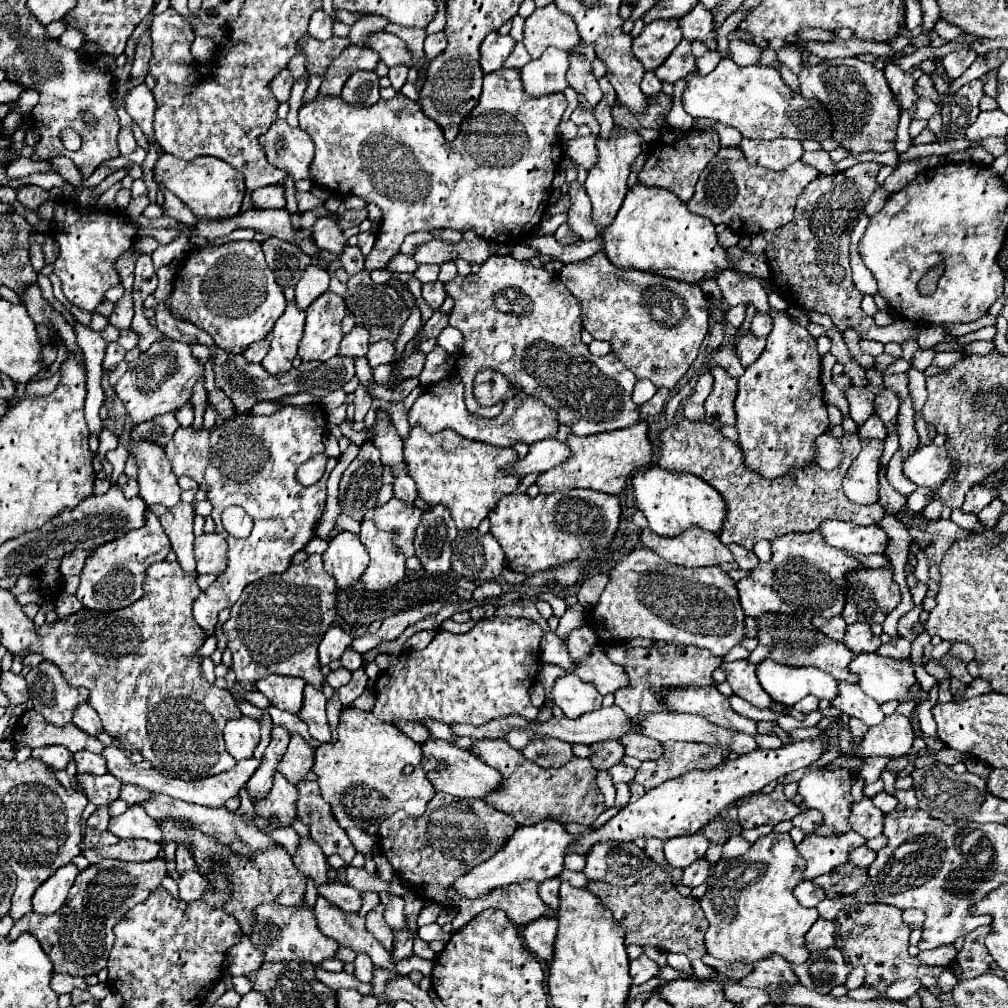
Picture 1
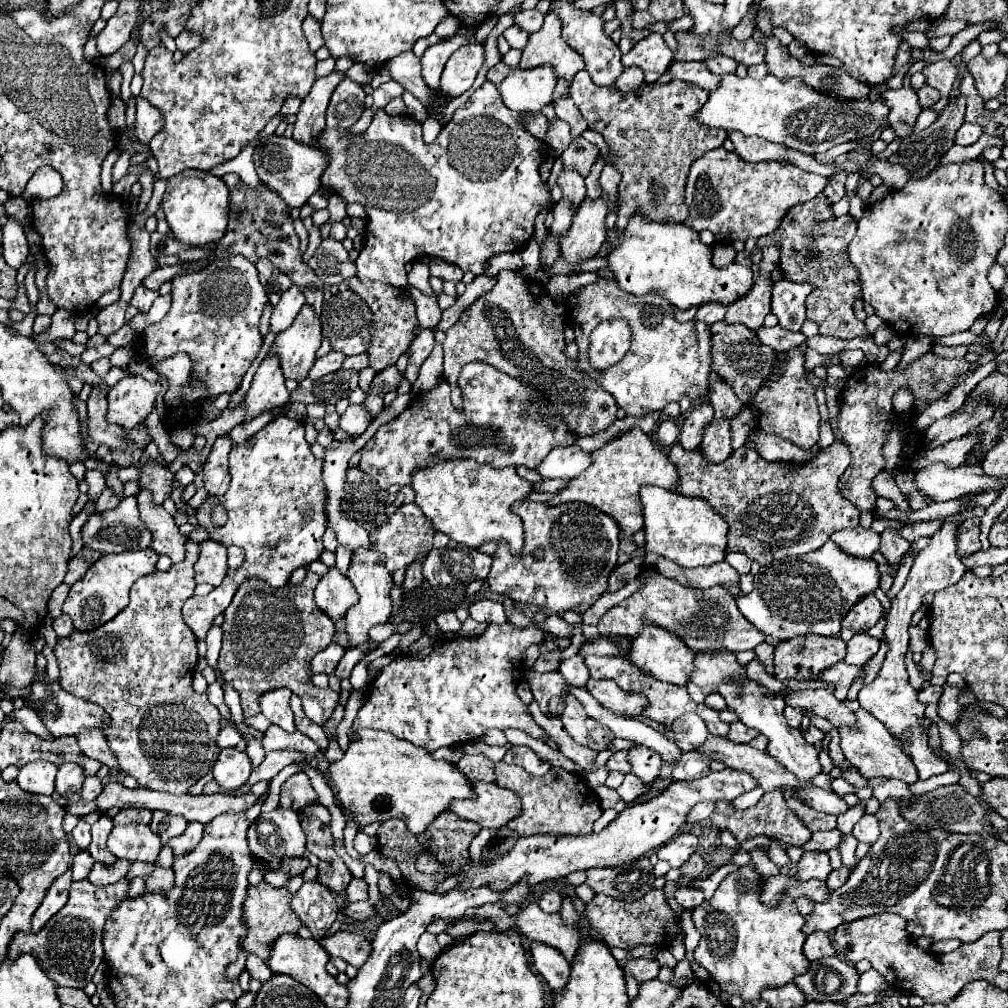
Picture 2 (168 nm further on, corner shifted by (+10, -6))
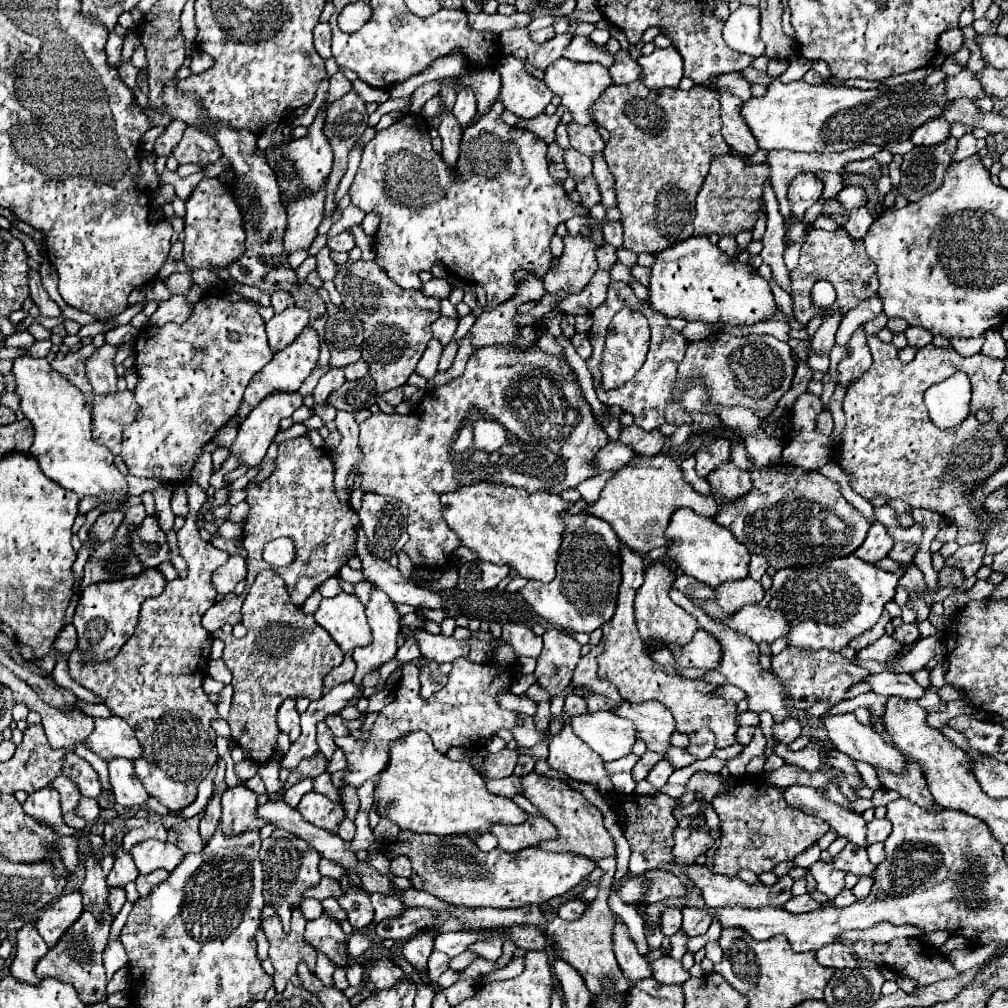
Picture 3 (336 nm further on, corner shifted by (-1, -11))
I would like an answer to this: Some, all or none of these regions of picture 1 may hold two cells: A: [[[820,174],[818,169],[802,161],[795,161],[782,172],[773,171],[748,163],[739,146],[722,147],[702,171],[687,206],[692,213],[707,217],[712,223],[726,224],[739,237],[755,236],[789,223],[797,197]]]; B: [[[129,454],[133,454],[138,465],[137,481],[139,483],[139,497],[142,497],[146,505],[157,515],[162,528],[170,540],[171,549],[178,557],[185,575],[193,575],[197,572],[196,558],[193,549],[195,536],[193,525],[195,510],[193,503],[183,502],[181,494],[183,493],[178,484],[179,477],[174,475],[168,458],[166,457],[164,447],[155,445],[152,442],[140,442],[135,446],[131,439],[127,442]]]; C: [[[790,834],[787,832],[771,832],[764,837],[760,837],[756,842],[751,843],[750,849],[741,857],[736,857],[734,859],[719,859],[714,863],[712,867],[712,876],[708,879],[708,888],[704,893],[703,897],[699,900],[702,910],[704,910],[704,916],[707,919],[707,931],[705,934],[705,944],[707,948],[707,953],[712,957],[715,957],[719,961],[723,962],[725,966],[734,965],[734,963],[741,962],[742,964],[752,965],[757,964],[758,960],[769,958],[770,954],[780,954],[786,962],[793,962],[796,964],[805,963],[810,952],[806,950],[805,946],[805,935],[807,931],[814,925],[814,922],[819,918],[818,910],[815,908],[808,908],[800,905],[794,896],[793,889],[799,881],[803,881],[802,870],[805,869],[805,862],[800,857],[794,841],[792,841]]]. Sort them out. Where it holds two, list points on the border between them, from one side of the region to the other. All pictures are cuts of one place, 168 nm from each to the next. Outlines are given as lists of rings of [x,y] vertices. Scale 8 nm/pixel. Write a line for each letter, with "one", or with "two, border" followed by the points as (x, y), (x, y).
A: one
B: two, border (182, 501), (172, 507), (159, 503), (154, 503), (148, 507)
C: one

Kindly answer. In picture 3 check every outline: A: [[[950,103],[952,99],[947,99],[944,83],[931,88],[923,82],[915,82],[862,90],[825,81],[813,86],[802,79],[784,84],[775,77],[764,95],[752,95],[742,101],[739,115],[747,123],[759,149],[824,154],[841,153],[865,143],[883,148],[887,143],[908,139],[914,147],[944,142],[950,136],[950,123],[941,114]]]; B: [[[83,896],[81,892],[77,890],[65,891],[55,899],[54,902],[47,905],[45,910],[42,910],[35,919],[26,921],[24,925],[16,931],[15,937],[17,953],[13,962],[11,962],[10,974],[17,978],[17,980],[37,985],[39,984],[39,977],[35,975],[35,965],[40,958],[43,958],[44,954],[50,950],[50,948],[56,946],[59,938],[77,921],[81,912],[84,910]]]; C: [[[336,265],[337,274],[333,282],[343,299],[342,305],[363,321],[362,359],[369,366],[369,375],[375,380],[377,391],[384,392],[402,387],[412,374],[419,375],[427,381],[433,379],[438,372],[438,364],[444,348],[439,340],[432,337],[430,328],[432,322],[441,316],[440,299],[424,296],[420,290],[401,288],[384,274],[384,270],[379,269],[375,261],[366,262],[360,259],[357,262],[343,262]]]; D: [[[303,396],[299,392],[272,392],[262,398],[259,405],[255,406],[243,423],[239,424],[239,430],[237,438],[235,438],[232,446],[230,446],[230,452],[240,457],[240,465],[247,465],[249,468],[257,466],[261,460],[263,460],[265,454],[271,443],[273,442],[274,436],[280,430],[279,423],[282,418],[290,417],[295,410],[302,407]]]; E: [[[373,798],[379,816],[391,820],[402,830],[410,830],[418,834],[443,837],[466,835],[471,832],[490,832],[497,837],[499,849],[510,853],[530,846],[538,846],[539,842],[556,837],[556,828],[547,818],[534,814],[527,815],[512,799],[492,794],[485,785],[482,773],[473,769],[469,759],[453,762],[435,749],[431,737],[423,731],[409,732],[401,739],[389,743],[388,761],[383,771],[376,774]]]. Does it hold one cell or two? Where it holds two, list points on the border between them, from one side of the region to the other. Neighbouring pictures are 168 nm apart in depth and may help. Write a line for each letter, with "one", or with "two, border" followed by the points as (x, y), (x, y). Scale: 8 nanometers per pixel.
A: two, border (940, 117), (928, 118), (910, 134), (910, 138)
B: two, border (35, 919), (35, 927), (38, 934), (49, 948)
C: two, border (431, 336), (415, 365), (415, 373)
D: one
E: two, border (528, 815), (518, 824), (493, 823), (489, 827), (489, 831)

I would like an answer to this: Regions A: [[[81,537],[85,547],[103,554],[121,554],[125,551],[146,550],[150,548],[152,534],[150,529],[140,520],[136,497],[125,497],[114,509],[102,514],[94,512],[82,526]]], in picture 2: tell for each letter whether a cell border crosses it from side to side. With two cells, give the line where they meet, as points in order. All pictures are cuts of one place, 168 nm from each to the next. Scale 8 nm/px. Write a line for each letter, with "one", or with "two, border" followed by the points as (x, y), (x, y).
A: one

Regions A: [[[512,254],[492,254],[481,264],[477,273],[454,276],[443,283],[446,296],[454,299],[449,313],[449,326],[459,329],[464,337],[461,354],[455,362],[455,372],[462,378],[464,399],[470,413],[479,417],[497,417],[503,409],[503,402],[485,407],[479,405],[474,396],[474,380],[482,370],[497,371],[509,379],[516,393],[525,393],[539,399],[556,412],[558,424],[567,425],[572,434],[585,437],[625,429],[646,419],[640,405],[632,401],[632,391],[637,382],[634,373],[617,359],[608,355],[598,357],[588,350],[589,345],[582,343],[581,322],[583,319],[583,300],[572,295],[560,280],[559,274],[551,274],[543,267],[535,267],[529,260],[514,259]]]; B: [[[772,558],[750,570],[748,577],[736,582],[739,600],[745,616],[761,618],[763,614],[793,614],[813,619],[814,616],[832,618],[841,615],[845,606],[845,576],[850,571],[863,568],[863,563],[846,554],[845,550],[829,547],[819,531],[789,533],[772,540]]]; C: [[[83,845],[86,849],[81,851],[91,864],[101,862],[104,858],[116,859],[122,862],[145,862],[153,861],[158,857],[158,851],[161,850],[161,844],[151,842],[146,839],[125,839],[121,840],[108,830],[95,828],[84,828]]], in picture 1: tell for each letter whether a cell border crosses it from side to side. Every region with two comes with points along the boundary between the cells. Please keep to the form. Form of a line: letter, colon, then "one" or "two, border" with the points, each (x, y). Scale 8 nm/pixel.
A: one
B: one
C: two, border (121, 840), (102, 848), (86, 848)

